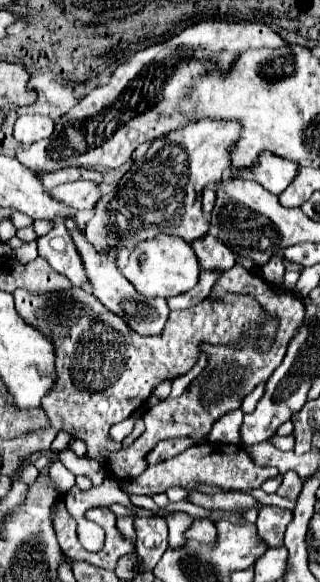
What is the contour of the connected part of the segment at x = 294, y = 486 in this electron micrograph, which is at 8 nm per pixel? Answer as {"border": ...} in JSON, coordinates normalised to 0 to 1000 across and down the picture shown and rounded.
{"border":[[[903,809],[903,813],[891,813],[884,816],[884,830],[878,830],[878,837],[866,840],[866,851],[878,851],[878,854],[897,854],[897,857],[909,857],[909,861],[928,861],[928,854],[934,854],[934,847],[941,847],[941,823],[928,820],[928,813],[916,813],[916,809]]]}

